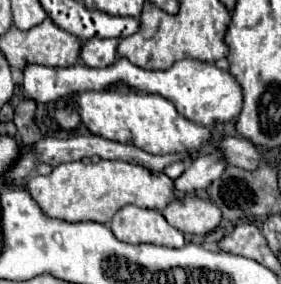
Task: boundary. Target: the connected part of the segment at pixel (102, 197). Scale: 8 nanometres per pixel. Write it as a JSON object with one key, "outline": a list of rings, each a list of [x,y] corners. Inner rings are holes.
{"outline":[[[81,160],[67,162],[59,164],[49,176],[33,176],[23,184],[29,188],[29,192],[47,216],[61,218],[67,222],[93,220],[109,224],[113,214],[127,204],[163,210],[173,198],[173,180],[167,174],[155,174],[139,164],[129,164],[123,160],[99,160],[97,164],[85,164]]]}

